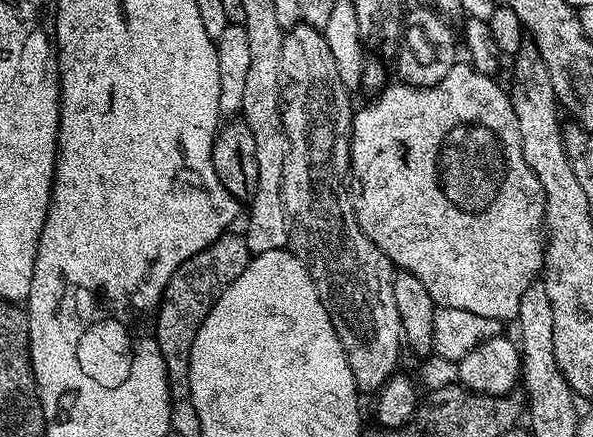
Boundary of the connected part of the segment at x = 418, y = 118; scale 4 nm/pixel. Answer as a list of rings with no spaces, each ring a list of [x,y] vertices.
[[[457,61],[454,69],[442,77],[436,85],[429,87],[410,87],[403,81],[393,82],[375,96],[373,103],[357,110],[352,116],[352,161],[354,164],[354,206],[356,220],[388,255],[399,270],[409,271],[426,285],[436,305],[450,309],[466,309],[466,313],[478,313],[478,317],[490,317],[501,321],[515,320],[519,313],[519,301],[527,287],[537,282],[544,269],[544,249],[546,232],[544,230],[544,190],[534,177],[534,173],[526,165],[526,157],[522,157],[522,133],[518,133],[518,117],[514,113],[512,96],[496,84],[497,80],[490,75],[478,73],[467,61]]]

